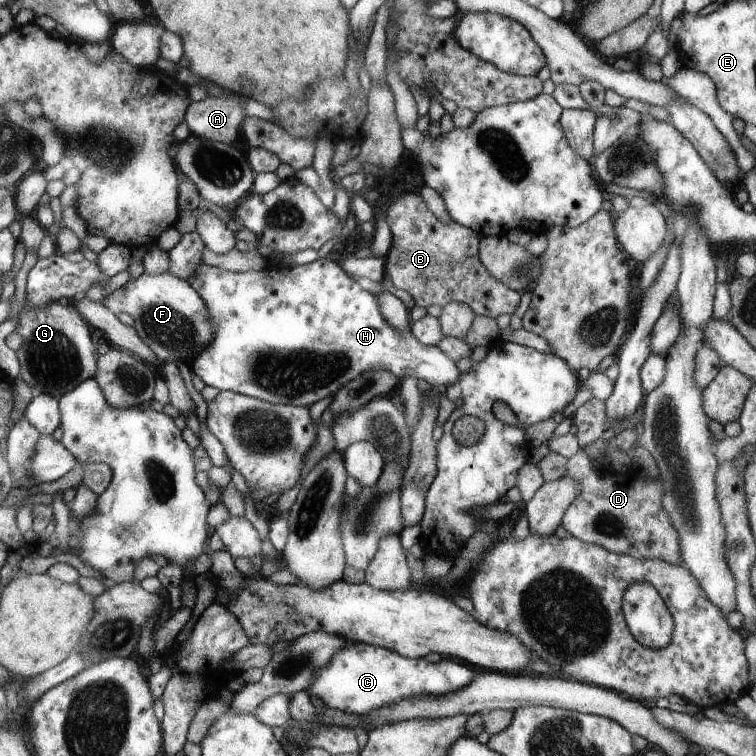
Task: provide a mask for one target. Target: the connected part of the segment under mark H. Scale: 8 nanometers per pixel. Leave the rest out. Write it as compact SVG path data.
M322 257L312 262L312 264L296 267L278 266L276 262L273 262L262 270L245 271L243 273L225 271L219 267L203 263L200 264L200 270L196 272L194 280L189 283L204 299L206 310L209 310L210 318L213 319L214 326L216 327L216 333L210 345L206 346L194 358L189 368L206 386L211 386L212 388L216 388L216 390L232 391L256 399L262 399L268 403L311 406L315 402L318 402L318 400L326 398L326 396L335 395L342 386L348 385L354 378L358 378L358 376L362 376L362 374L366 374L370 370L378 370L378 368L390 370L394 376L398 376L398 379L406 378L406 376L414 376L414 378L426 380L432 387L443 389L449 389L450 386L456 385L458 378L462 376L454 360L441 347L426 346L418 342L417 338L414 338L411 330L398 330L398 328L390 326L390 323L386 322L384 315L381 313L380 300L377 298L377 295L364 290L360 284L354 282L332 258Z

